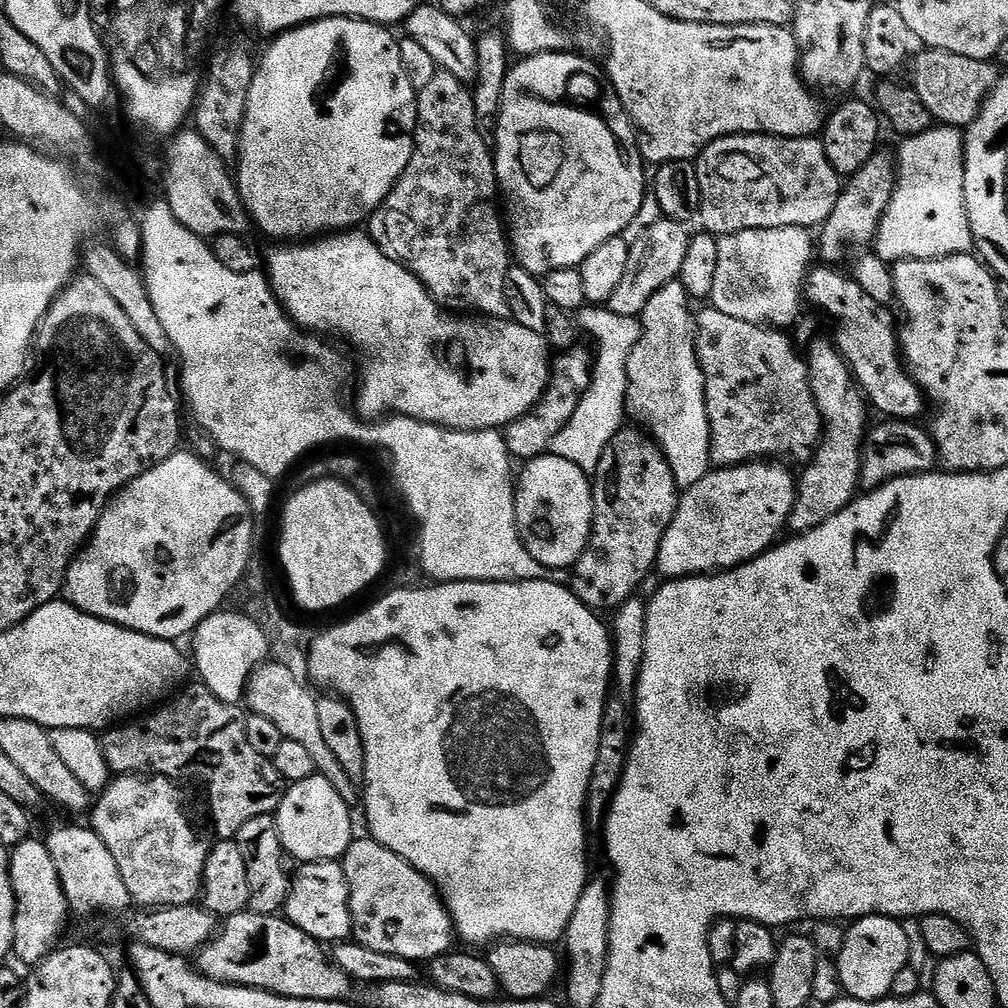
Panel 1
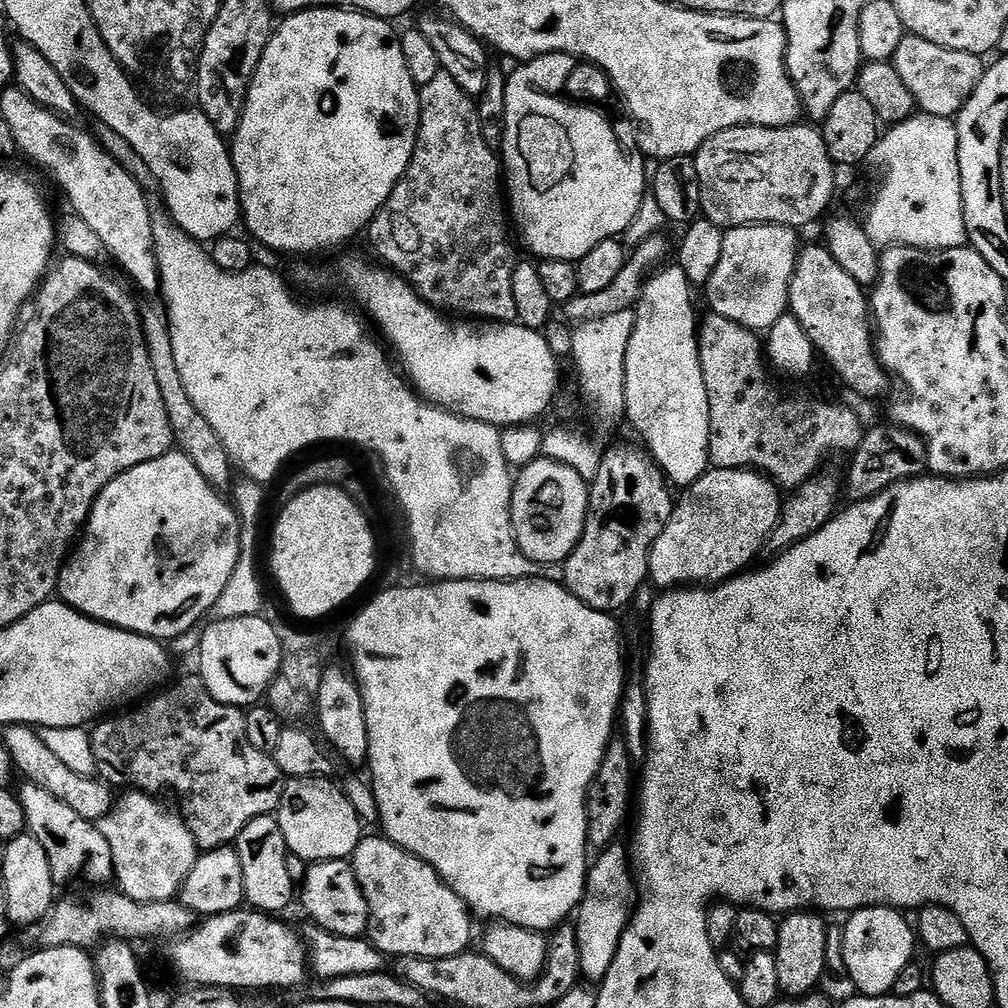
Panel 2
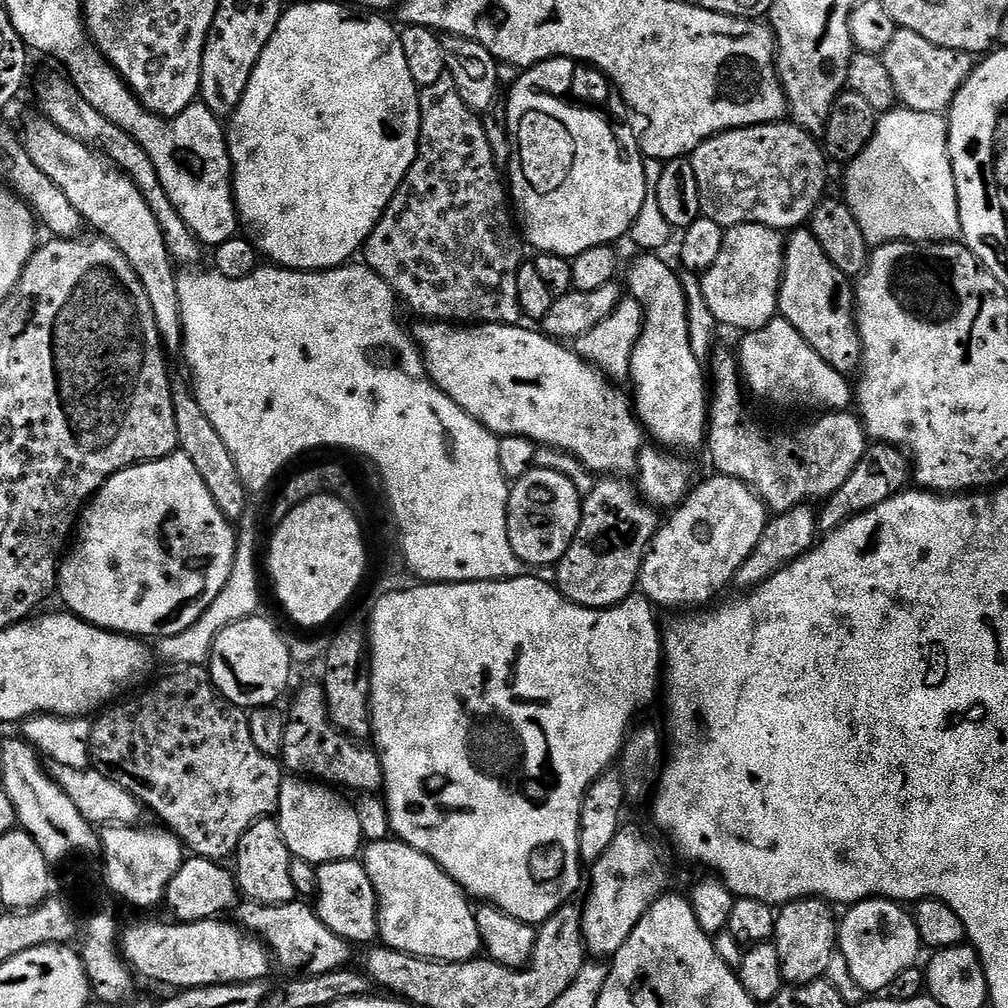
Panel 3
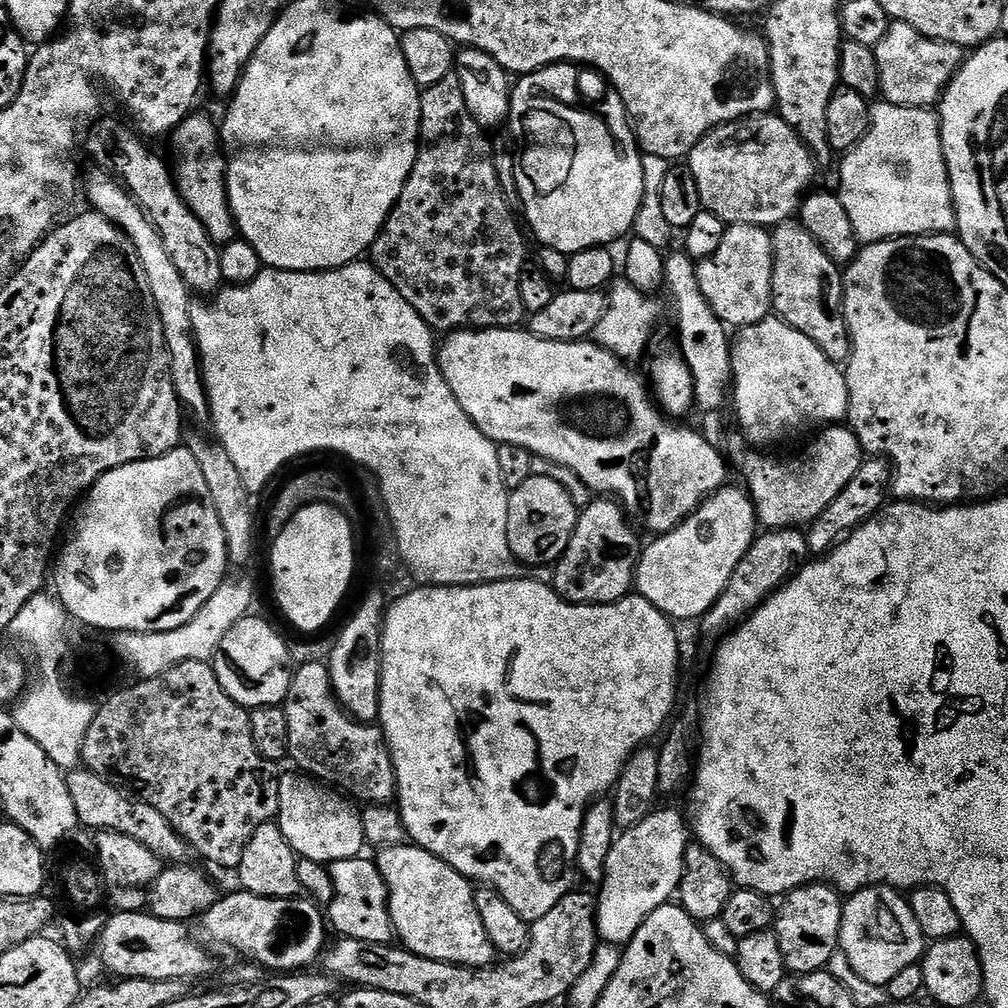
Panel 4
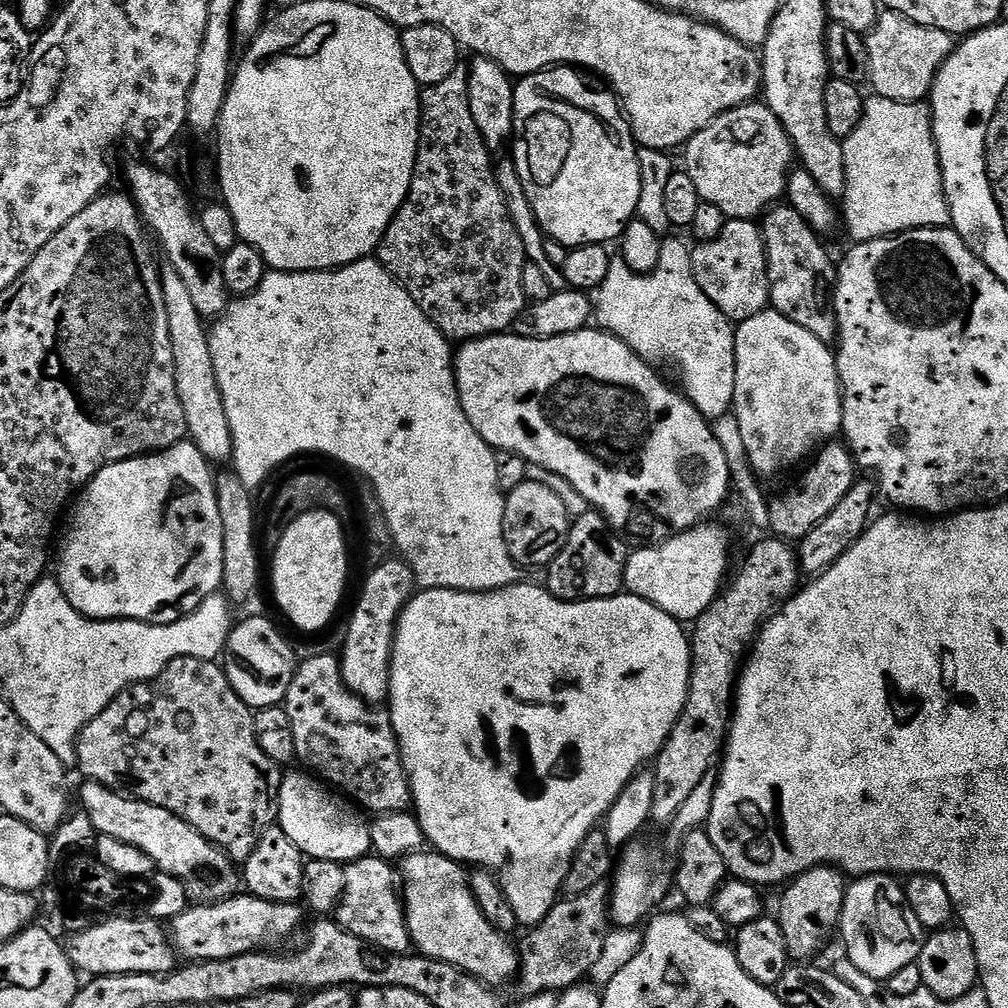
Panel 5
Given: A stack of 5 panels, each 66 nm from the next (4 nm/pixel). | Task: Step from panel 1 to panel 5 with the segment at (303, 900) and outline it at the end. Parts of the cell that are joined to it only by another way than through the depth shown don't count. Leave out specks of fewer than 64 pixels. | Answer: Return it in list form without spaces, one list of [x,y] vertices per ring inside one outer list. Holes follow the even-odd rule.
[[[369,854],[360,860],[345,863],[344,874],[346,888],[342,890],[342,902],[334,913],[336,923],[373,948],[407,953],[413,947],[413,942],[408,932],[408,920],[404,917],[404,901],[397,869],[389,861]]]

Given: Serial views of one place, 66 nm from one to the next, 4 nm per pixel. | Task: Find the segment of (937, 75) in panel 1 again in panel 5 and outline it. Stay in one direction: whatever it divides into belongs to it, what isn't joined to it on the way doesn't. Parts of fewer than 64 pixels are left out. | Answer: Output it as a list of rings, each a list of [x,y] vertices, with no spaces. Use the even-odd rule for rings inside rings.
[[[881,11],[876,24],[864,36],[868,55],[868,79],[871,91],[894,102],[919,104],[929,99],[940,67],[950,58],[957,41],[946,30],[918,26],[897,12]]]

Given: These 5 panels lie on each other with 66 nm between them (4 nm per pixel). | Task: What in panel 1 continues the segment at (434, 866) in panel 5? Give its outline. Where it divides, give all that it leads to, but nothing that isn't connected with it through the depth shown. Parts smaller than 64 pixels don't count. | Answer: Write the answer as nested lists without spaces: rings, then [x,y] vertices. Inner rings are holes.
[[[371,838],[353,839],[343,854],[350,890],[352,936],[357,944],[413,962],[431,962],[453,947],[452,915],[435,884],[410,862]]]

